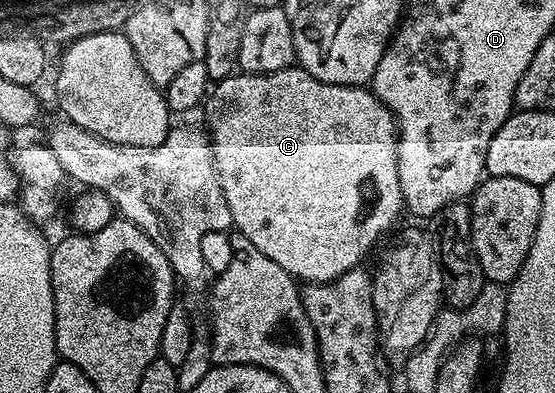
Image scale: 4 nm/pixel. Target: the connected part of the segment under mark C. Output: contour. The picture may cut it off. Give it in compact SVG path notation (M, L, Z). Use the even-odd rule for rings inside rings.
M297 65L288 66L279 71L268 73L267 75L235 73L229 75L227 79L217 80L217 82L213 84L212 90L209 92L208 98L204 103L204 112L205 111L206 123L204 122L204 127L209 134L210 145L214 148L214 168L218 170L218 176L222 182L224 201L228 201L228 209L232 209L232 221L234 222L237 234L243 235L248 241L252 241L252 245L256 245L256 249L260 249L260 253L264 253L264 257L268 257L280 269L284 269L287 273L293 275L295 280L301 281L303 284L330 283L336 277L348 273L352 268L359 266L359 264L363 262L362 258L377 245L378 238L380 238L381 235L397 221L398 214L403 214L404 204L402 201L402 194L400 193L400 173L398 172L398 125L394 118L394 114L374 96L373 90L371 90L369 86L353 87L352 85L328 85L324 81L312 77L304 68Z

